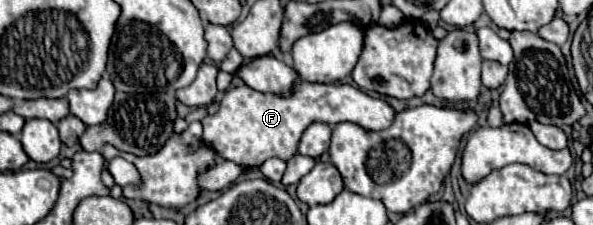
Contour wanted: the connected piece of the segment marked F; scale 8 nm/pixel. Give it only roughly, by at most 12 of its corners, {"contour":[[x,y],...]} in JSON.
{"contour":[[243,85],[201,121],[201,143],[257,171],[291,159],[315,121],[383,131],[395,111],[351,85]]}

